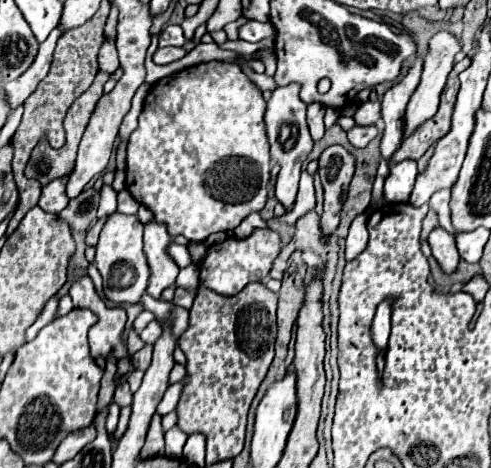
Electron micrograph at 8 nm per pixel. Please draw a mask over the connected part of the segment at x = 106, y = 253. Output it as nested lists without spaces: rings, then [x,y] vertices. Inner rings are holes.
[[[112,213],[108,215],[104,229],[100,233],[98,245],[96,245],[96,267],[104,279],[104,293],[114,303],[136,303],[148,285],[148,263],[142,251],[142,231],[144,225],[138,221],[136,215],[124,215],[124,213]]]

